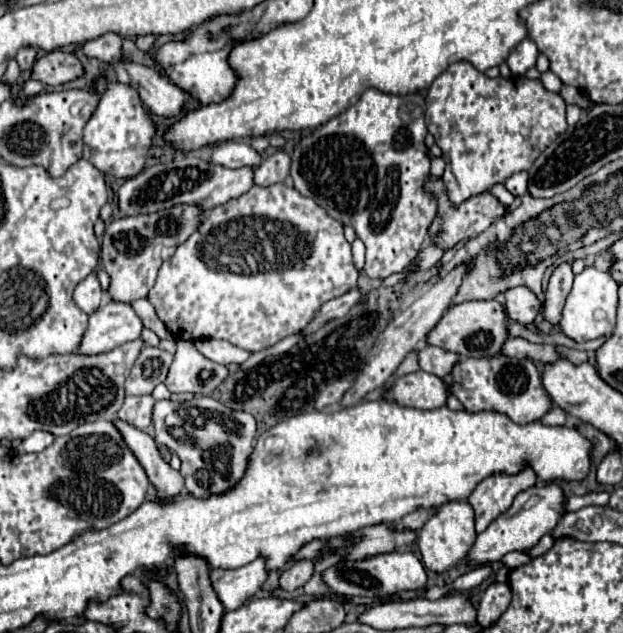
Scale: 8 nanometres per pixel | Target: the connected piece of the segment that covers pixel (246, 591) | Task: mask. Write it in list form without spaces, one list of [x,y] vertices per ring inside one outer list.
[[[256,557],[252,563],[238,569],[212,569],[212,585],[220,601],[224,601],[226,611],[244,605],[252,595],[260,591],[266,579],[268,569],[264,557]]]

